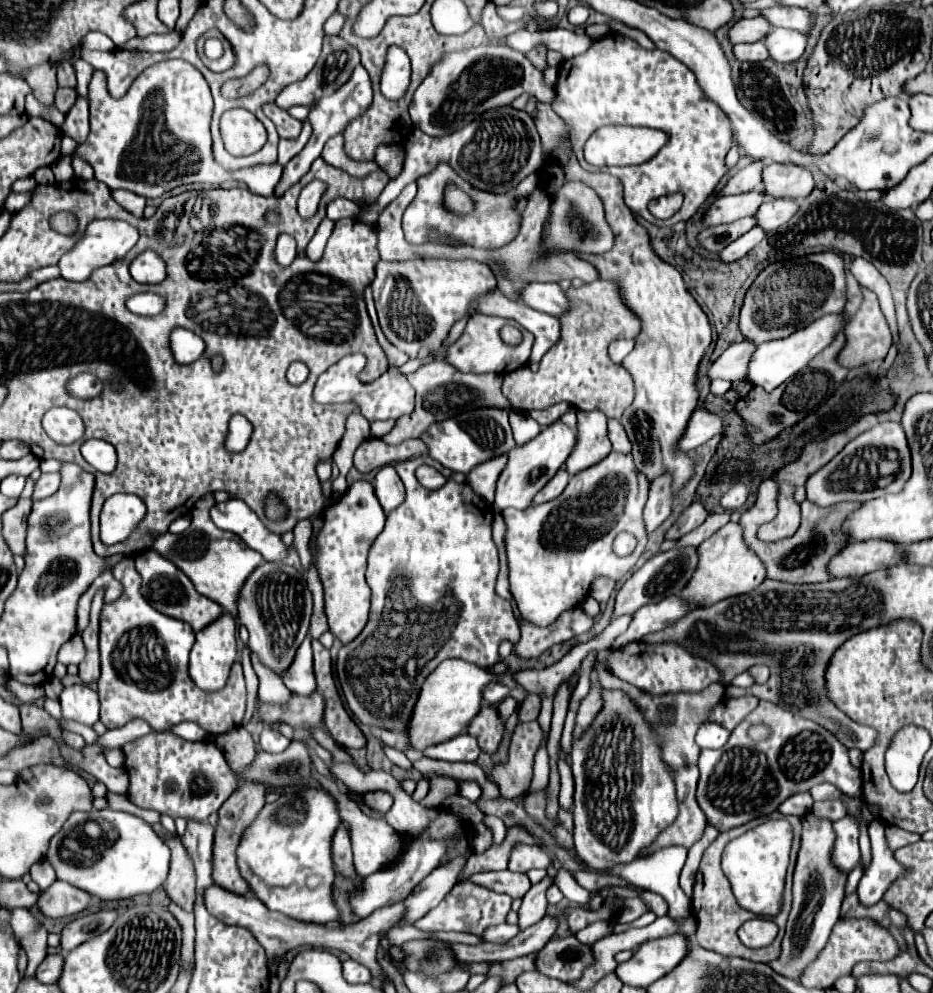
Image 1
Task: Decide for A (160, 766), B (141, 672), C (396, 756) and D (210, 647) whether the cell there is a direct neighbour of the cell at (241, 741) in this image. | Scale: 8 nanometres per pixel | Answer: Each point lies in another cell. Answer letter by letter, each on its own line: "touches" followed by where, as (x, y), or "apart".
A: touches (224, 758)
B: touches (227, 730)
C: apart
D: apart

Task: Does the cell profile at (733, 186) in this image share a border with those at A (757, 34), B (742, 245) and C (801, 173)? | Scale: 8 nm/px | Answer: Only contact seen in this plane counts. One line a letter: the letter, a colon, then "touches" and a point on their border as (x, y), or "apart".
A: apart
B: apart
C: touches (762, 174)

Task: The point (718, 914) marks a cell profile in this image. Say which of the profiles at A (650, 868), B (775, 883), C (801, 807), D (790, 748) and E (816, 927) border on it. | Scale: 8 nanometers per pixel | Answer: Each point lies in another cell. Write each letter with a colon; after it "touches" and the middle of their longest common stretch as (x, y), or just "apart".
A: touches (690, 905)
B: touches (729, 880)
C: touches (793, 814)
D: touches (729, 828)
E: touches (782, 937)

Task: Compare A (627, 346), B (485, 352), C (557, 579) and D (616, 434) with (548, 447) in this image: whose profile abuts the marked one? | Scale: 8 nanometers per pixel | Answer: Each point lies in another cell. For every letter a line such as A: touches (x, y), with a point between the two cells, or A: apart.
A: apart
B: apart
C: touches (517, 508)
D: apart

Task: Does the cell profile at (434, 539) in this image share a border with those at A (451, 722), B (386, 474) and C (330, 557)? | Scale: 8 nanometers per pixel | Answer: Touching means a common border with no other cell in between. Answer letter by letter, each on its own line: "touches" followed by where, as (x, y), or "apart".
A: touches (430, 674)
B: touches (404, 489)
C: touches (366, 581)

